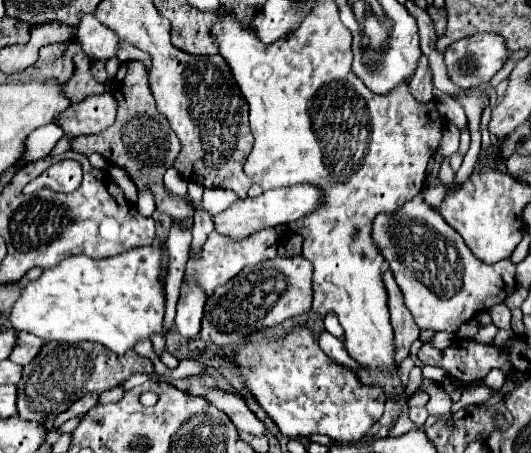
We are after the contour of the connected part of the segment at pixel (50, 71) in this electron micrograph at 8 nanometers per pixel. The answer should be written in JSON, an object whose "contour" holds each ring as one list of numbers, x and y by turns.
{"contour":[[61,42,61,44,51,44,39,50,39,60,35,66,19,72,17,76,21,82,27,80,69,80,73,74,73,54,79,52,77,42]]}

